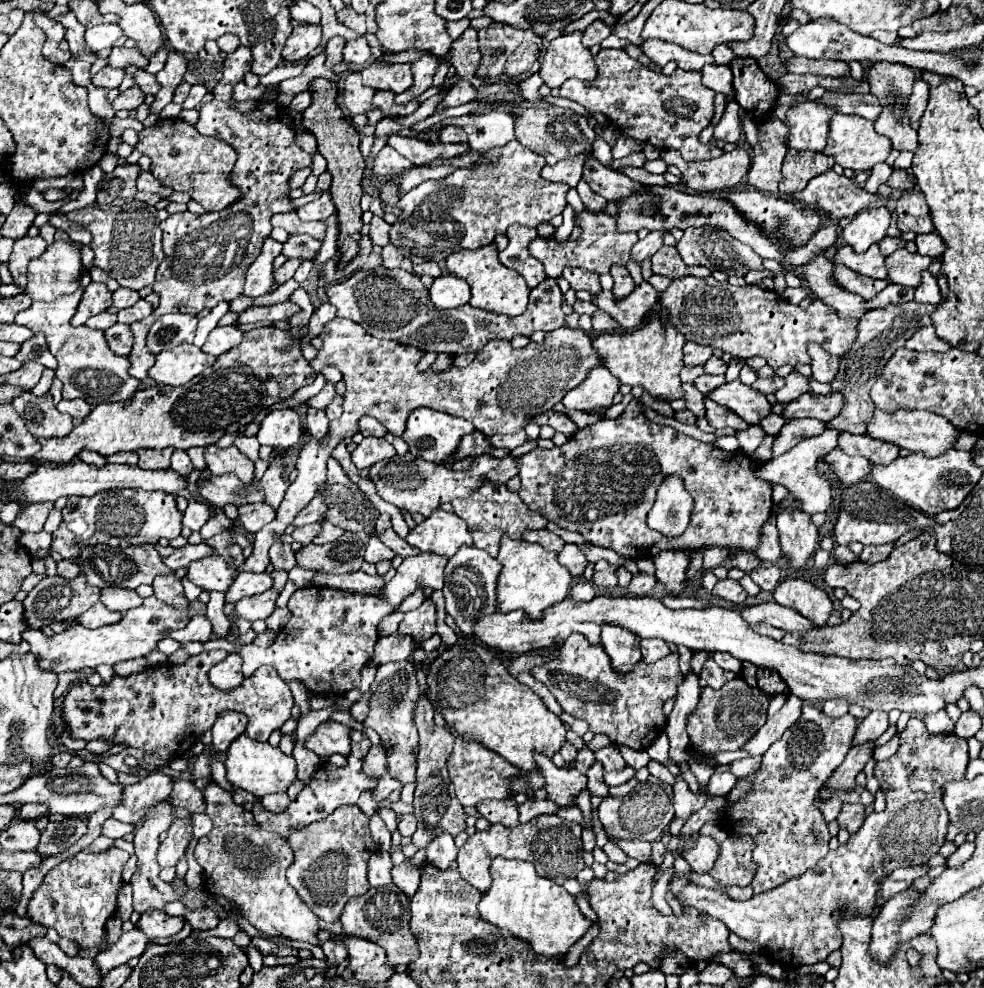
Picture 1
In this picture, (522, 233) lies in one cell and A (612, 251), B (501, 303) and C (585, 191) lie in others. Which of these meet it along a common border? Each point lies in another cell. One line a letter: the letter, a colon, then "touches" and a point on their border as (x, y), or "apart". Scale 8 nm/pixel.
A: touches (535, 257)
B: touches (514, 270)
C: apart

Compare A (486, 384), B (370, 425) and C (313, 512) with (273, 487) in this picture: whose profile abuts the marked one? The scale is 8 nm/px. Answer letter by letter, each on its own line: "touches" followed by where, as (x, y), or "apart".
A: touches (283, 497)
B: apart
C: apart

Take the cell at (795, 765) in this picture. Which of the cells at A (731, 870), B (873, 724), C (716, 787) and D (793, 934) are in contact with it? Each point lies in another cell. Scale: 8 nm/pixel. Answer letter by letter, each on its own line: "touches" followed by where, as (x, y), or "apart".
A: touches (751, 853)
B: touches (853, 736)
C: touches (732, 787)
D: touches (792, 877)

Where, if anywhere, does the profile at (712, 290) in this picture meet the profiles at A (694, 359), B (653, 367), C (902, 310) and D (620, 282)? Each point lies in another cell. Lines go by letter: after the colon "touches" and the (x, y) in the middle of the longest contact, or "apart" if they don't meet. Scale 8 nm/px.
A: touches (700, 344)
B: touches (673, 327)
C: touches (852, 343)
D: apart

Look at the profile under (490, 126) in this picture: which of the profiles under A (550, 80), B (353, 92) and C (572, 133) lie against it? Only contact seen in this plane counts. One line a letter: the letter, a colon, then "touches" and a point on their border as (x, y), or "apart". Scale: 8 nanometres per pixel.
A: apart
B: apart
C: touches (514, 127)

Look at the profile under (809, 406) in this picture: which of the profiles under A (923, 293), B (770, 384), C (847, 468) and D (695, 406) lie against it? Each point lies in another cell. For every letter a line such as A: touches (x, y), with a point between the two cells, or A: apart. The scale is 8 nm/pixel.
A: apart
B: apart
C: apart
D: apart

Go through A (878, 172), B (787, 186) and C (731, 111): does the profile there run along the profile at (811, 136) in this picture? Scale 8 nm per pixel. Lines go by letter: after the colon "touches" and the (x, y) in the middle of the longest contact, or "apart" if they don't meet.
A: apart
B: touches (804, 150)
C: apart

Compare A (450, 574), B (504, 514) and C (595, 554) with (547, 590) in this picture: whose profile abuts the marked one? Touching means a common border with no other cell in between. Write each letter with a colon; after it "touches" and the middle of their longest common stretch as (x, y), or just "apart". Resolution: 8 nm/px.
A: touches (497, 580)
B: touches (509, 537)
C: apart

